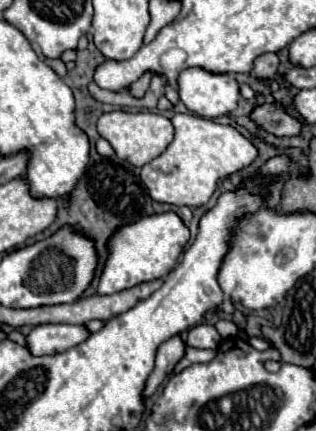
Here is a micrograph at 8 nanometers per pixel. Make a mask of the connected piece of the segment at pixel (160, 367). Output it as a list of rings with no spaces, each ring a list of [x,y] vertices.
[[[178,334],[172,336],[172,338],[168,338],[168,340],[158,348],[156,368],[154,368],[154,372],[150,374],[150,378],[148,378],[146,386],[144,386],[144,392],[142,392],[142,398],[144,398],[144,400],[150,398],[150,396],[156,392],[156,388],[170,376],[172,368],[174,368],[176,362],[184,356],[184,352],[186,352],[186,344],[184,344],[184,340],[182,340]]]

